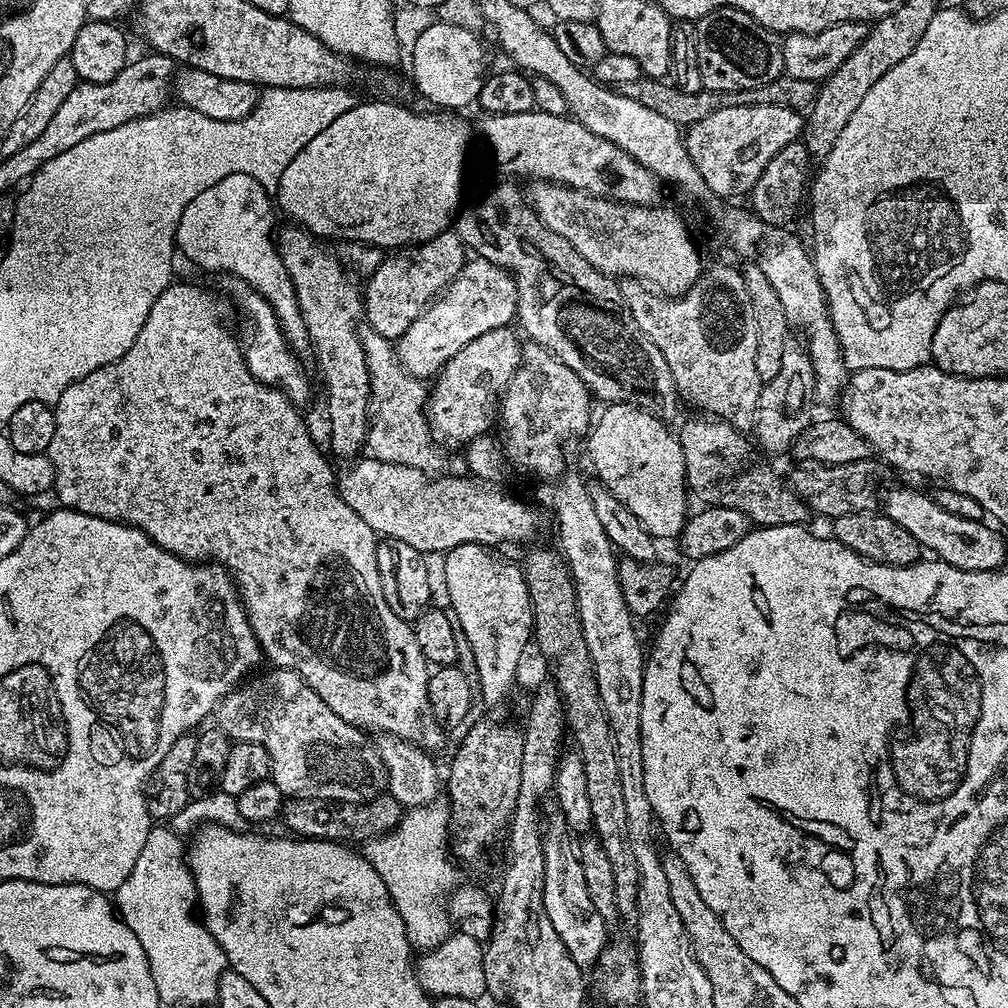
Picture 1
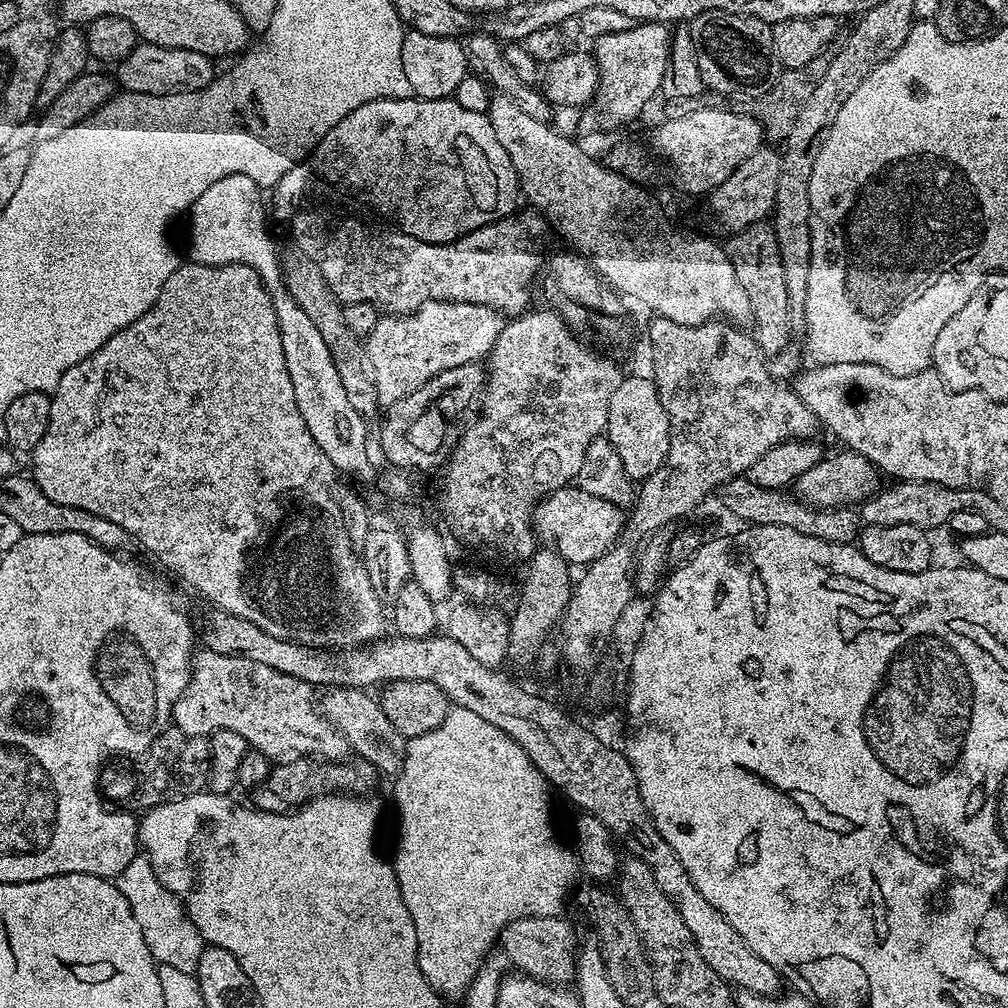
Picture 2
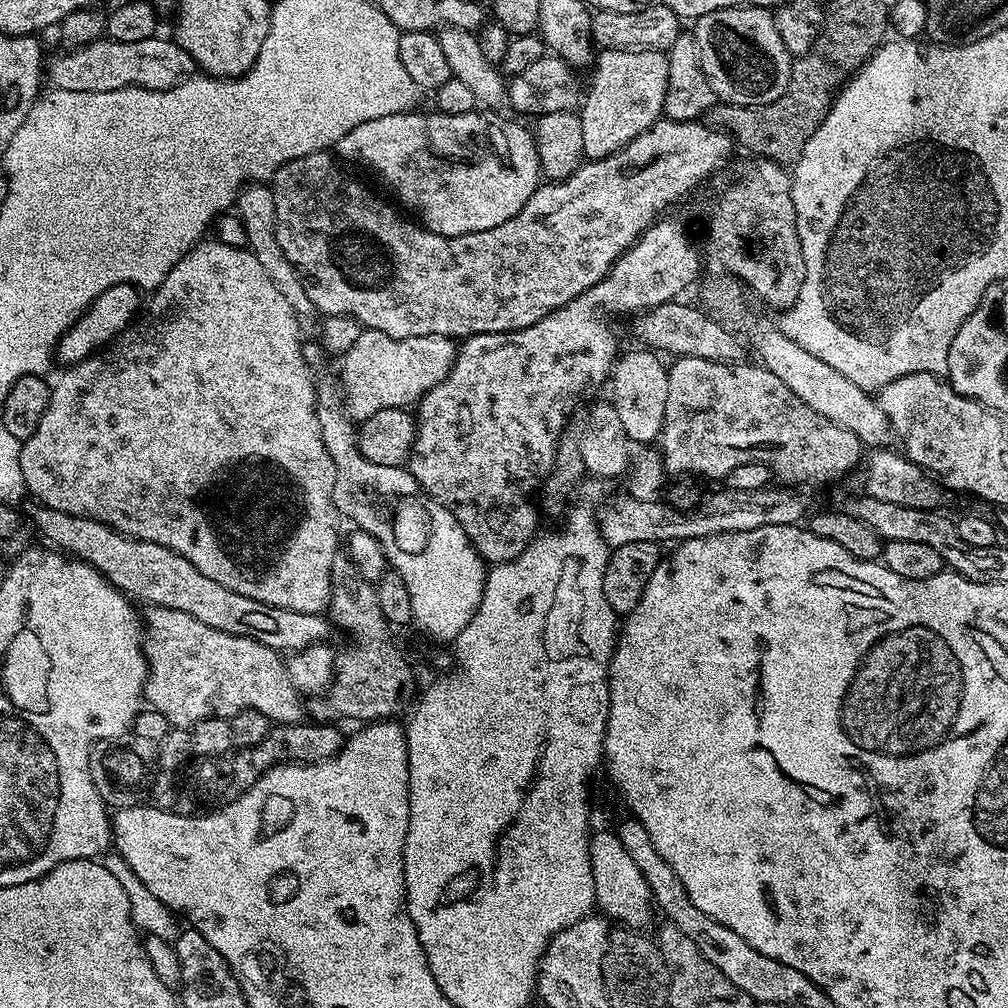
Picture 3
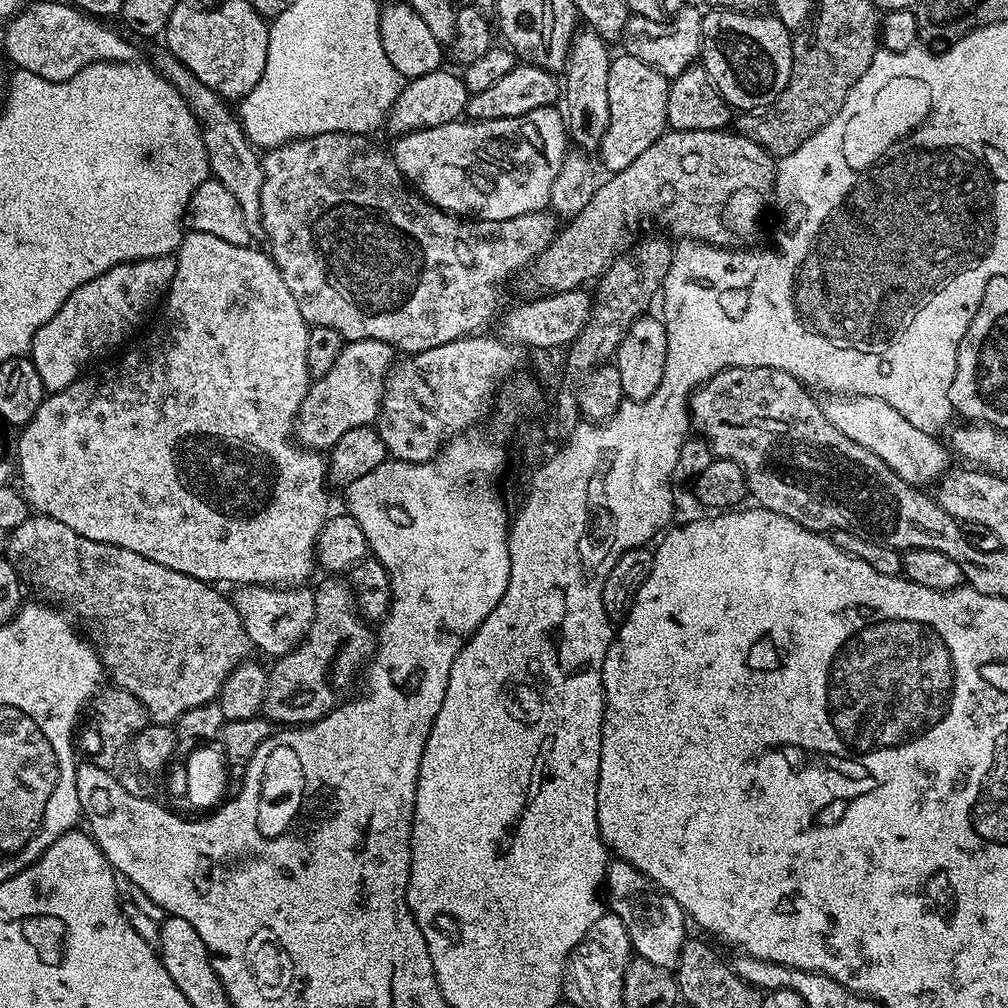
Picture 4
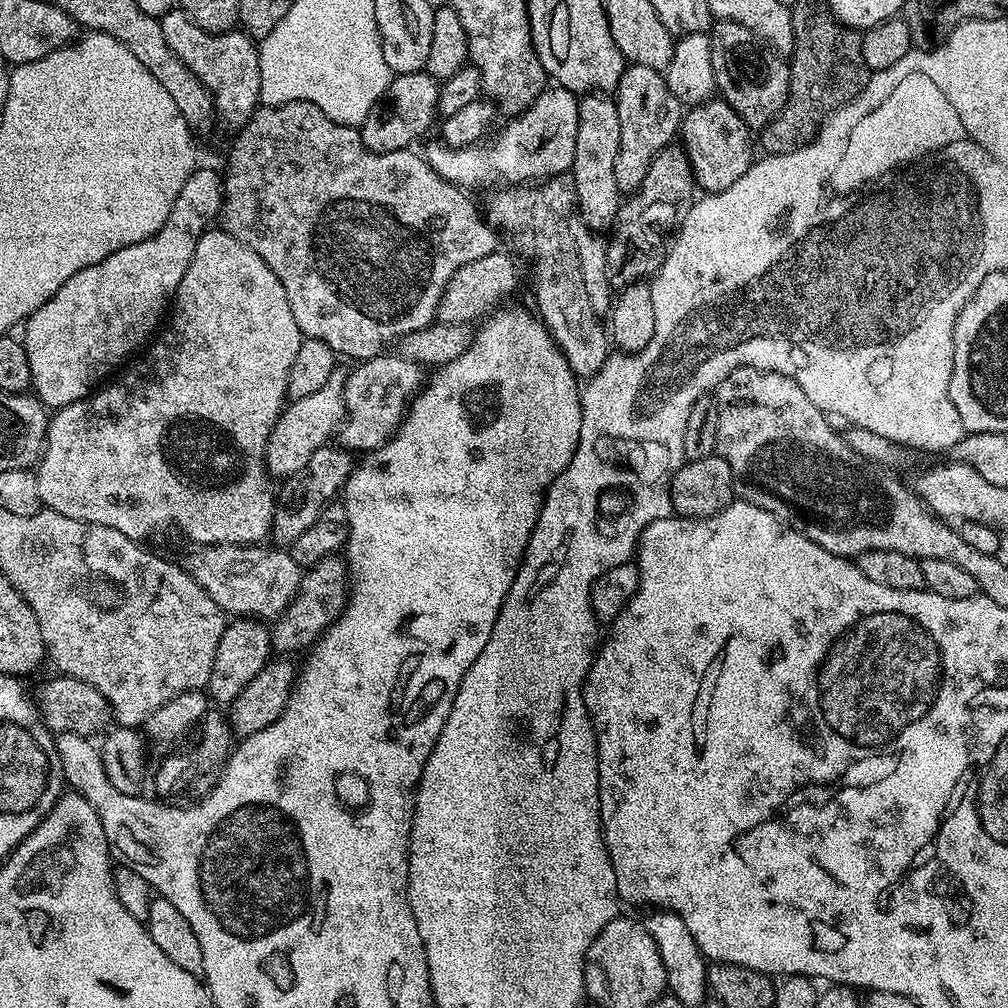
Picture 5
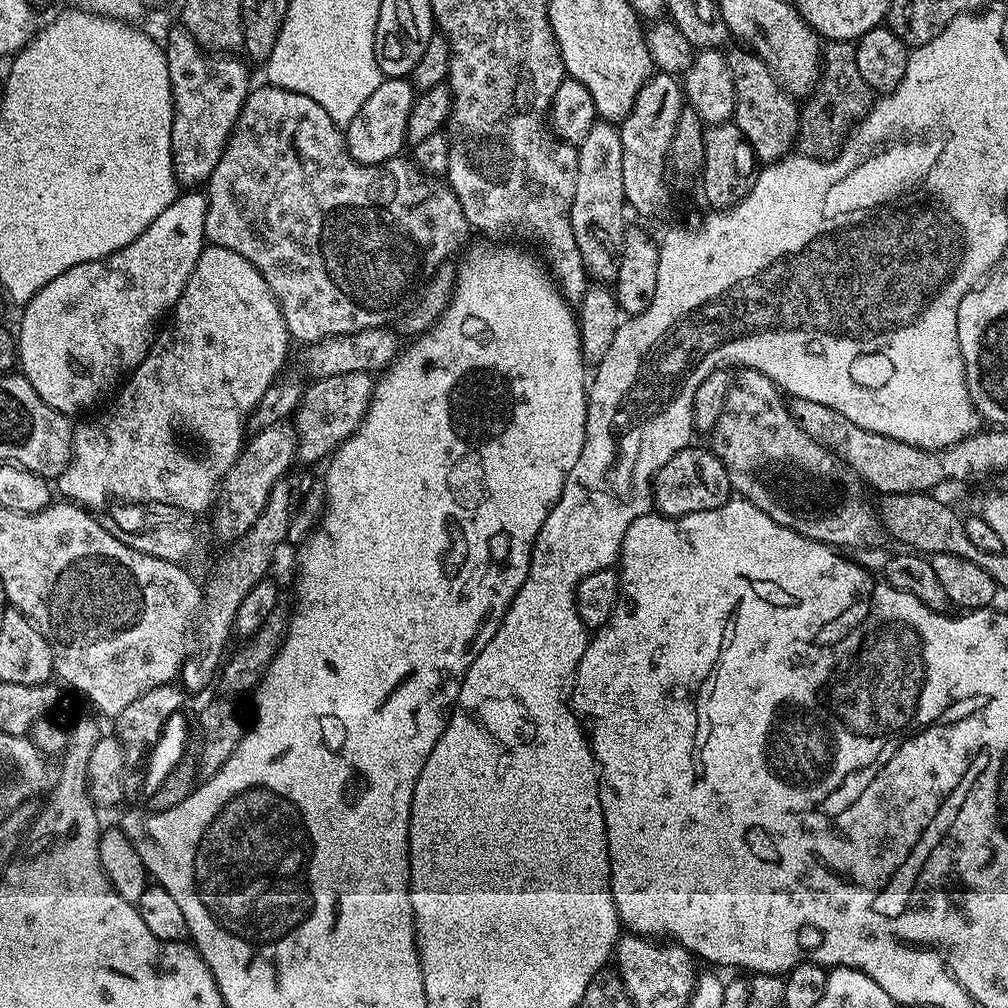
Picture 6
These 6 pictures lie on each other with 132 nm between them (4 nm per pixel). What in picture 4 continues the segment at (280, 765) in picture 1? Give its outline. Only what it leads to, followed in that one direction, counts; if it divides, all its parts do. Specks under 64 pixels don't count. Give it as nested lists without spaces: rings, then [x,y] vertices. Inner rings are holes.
[[[29,515],[28,520],[22,522],[22,526],[11,529],[7,536],[8,549],[6,549],[6,555],[16,573],[20,575],[21,581],[27,587],[29,584],[30,587],[37,588],[44,595],[41,597],[45,601],[67,610],[73,617],[81,616],[88,623],[89,633],[87,632],[87,635],[94,645],[96,653],[100,656],[100,662],[104,665],[105,673],[109,677],[112,675],[111,683],[117,688],[124,688],[130,694],[134,694],[134,698],[138,698],[138,702],[142,702],[142,706],[148,712],[149,721],[153,724],[175,725],[176,720],[182,714],[186,714],[186,710],[213,703],[219,697],[220,688],[226,682],[226,678],[242,661],[249,659],[250,653],[253,651],[252,643],[242,626],[242,618],[238,614],[238,610],[232,605],[231,599],[227,595],[219,596],[212,589],[215,587],[211,583],[195,580],[178,570],[170,570],[150,558],[142,558],[142,554],[134,554],[134,550],[126,550],[122,546],[114,546],[113,544],[99,544],[93,540],[84,540],[77,532],[70,530],[70,526],[65,526],[62,522],[49,516]]]

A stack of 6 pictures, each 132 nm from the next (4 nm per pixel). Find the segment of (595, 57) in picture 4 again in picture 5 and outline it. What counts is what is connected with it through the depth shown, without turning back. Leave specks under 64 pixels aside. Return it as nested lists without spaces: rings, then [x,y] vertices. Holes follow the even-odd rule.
[[[593,92],[579,97],[578,138],[574,142],[574,162],[570,175],[574,185],[574,200],[578,205],[579,219],[587,228],[600,234],[611,229],[616,211],[622,203],[622,193],[614,178],[614,162],[620,145],[620,123],[616,101],[611,95]]]

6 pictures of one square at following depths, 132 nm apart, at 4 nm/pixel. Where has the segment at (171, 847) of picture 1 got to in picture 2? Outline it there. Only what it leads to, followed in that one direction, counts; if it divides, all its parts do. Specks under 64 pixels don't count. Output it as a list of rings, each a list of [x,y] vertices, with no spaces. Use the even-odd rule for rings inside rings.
[[[136,855],[130,866],[126,866],[126,870],[122,870],[119,876],[115,877],[114,882],[122,890],[126,902],[130,902],[130,910],[138,922],[138,927],[142,929],[142,938],[146,938],[146,946],[156,959],[157,965],[165,964],[174,966],[174,970],[195,973],[198,958],[206,942],[184,911],[182,901],[173,892],[166,890],[166,886],[162,886],[147,856]]]

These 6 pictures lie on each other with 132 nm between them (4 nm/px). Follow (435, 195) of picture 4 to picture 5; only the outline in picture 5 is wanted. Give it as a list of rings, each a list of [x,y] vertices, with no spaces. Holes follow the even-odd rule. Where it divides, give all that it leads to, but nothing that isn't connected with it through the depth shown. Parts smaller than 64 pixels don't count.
[[[545,87],[540,97],[519,116],[509,119],[508,125],[493,140],[484,138],[465,148],[449,148],[443,142],[430,145],[426,151],[428,165],[443,180],[465,190],[485,185],[490,190],[501,186],[524,186],[567,173],[574,162],[579,105],[577,93],[569,88]]]

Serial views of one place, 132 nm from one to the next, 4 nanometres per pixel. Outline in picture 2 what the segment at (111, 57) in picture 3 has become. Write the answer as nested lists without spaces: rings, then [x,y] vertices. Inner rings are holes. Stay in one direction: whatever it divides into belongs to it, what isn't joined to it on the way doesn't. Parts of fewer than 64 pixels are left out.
[[[137,43],[136,49],[114,68],[114,80],[124,92],[138,94],[186,94],[207,88],[214,79],[213,61],[194,50],[163,48],[157,44]]]

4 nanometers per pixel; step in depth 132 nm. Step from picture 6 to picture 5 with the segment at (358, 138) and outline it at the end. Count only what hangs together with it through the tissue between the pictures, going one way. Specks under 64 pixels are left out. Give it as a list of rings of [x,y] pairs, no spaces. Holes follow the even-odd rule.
[[[427,71],[393,75],[386,94],[382,94],[364,123],[359,125],[362,142],[371,152],[393,152],[412,148],[415,140],[426,135],[432,123],[437,123],[436,103],[439,93],[440,84]]]

